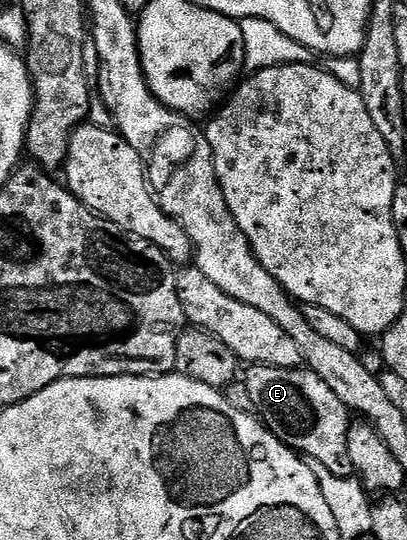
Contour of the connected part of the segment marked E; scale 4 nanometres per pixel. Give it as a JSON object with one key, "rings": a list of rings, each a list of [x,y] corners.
{"rings":[[[253,365],[243,375],[247,393],[255,401],[255,412],[270,433],[300,453],[306,460],[327,465],[335,477],[354,474],[351,457],[347,457],[347,433],[351,422],[349,408],[331,393],[327,381],[316,373],[299,367],[263,367]]]}

